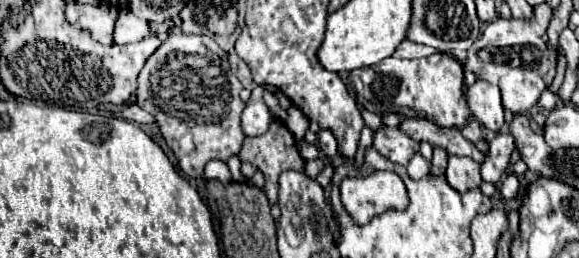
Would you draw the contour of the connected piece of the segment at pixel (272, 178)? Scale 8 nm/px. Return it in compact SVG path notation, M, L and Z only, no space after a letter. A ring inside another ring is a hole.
M272 121L268 131L258 137L246 137L238 153L242 161L252 163L266 177L266 195L270 203L276 203L278 177L282 171L304 171L304 159L296 149L294 135L278 121Z

